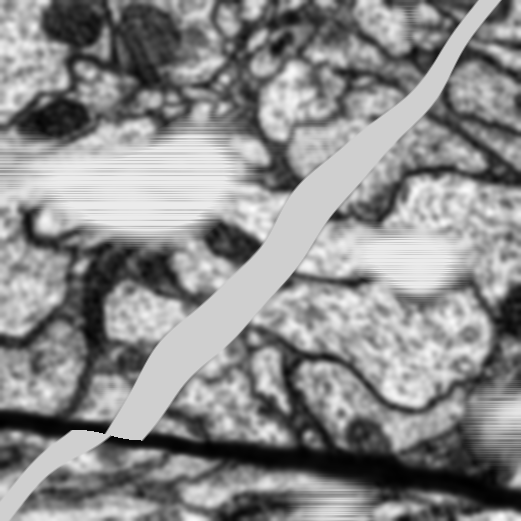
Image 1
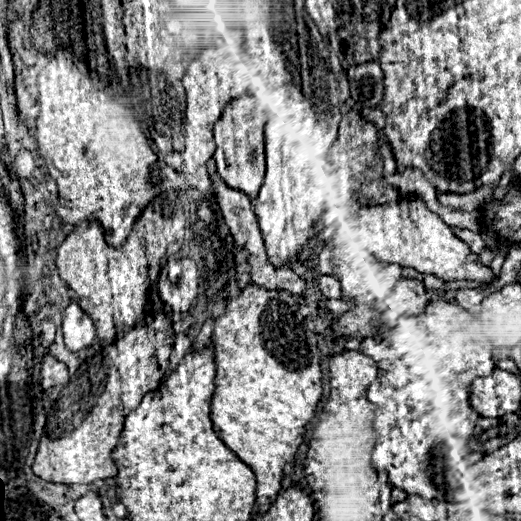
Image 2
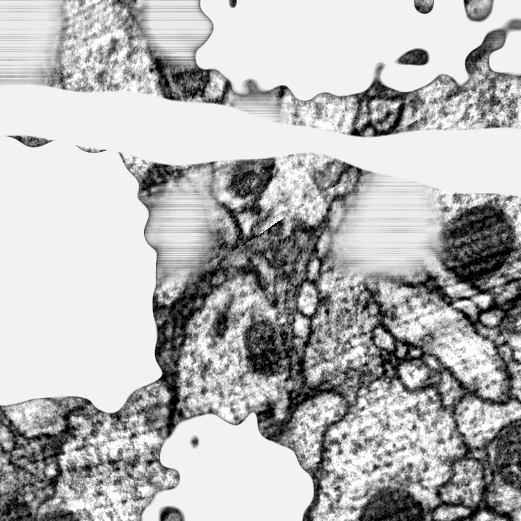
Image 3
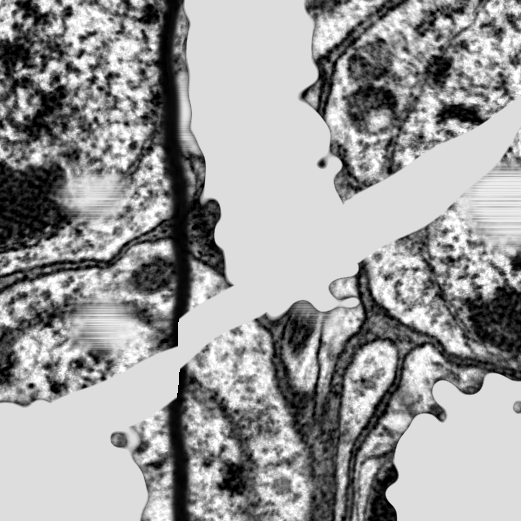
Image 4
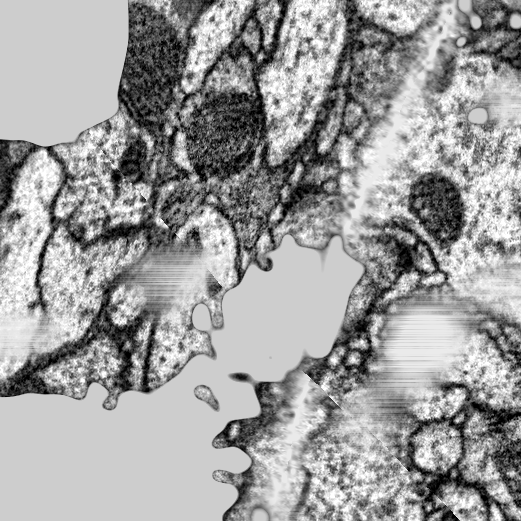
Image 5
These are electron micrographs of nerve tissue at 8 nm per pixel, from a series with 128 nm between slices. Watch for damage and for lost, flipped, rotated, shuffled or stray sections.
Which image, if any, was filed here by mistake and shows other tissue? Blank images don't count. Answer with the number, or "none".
4

